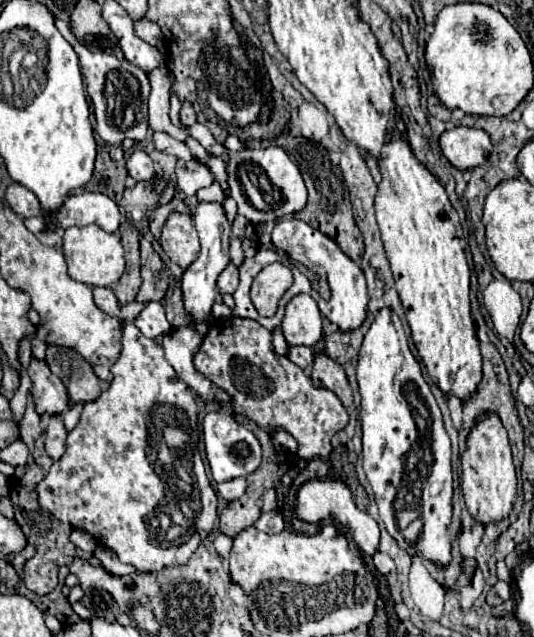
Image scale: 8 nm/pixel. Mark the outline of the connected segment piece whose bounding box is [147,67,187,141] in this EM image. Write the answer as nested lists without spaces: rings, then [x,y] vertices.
[[[159,67],[157,71],[147,73],[151,81],[151,95],[149,95],[149,127],[155,127],[157,131],[165,131],[171,137],[185,141],[187,133],[179,127],[175,127],[169,119],[169,77],[165,67]]]

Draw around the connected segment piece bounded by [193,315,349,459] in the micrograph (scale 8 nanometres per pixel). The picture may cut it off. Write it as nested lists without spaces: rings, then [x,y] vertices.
[[[233,315],[215,319],[209,325],[193,365],[201,375],[227,391],[227,395],[233,399],[225,403],[223,409],[245,415],[267,433],[273,433],[275,429],[287,431],[295,437],[299,445],[297,455],[301,459],[329,457],[331,437],[349,421],[343,403],[337,399],[337,395],[333,395],[333,391],[315,387],[311,377],[287,357],[283,357],[281,365],[277,353],[273,351],[271,331],[253,319]]]

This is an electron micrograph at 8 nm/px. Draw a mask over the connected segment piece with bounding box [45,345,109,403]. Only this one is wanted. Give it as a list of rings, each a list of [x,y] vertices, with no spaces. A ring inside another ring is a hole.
[[[47,345],[47,365],[49,369],[63,381],[67,387],[71,403],[87,403],[101,395],[103,389],[109,387],[109,383],[97,379],[91,365],[77,355],[77,351],[57,345]]]

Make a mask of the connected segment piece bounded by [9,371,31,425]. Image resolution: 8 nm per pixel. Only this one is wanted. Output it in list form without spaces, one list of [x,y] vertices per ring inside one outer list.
[[[23,371],[23,379],[21,379],[21,385],[19,385],[19,391],[15,393],[15,397],[9,401],[9,407],[11,407],[11,415],[13,415],[13,421],[19,425],[19,421],[23,419],[23,413],[25,413],[25,399],[27,399],[27,393],[31,389],[31,383]]]

